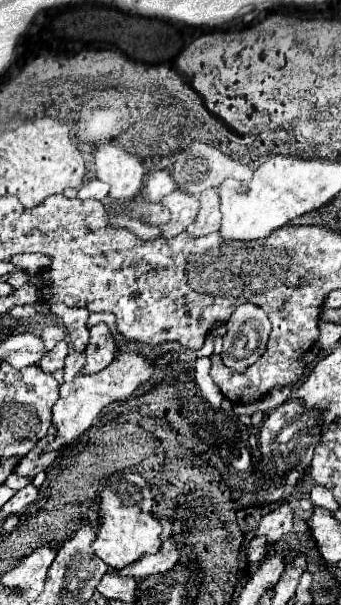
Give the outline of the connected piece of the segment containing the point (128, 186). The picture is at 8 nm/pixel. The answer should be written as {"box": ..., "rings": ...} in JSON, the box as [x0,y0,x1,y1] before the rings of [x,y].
{"box":[96,144,144,200],"rings":[[[100,144],[96,148],[96,178],[110,184],[110,198],[132,200],[142,188],[144,166],[132,154],[112,144]]]}

